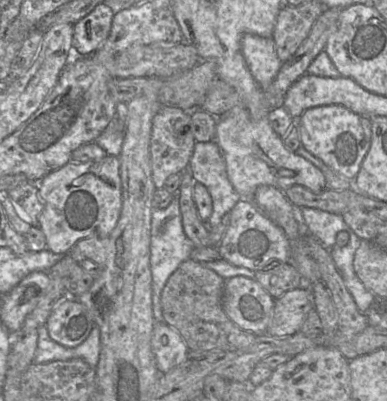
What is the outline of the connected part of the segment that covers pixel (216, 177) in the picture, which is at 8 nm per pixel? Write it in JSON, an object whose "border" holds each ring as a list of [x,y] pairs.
{"border":[[[196,142],[188,169],[192,172],[197,183],[204,185],[212,198],[213,211],[205,222],[208,231],[217,226],[225,214],[229,214],[233,207],[242,199],[235,190],[227,174],[226,163],[218,144],[212,142]]]}

